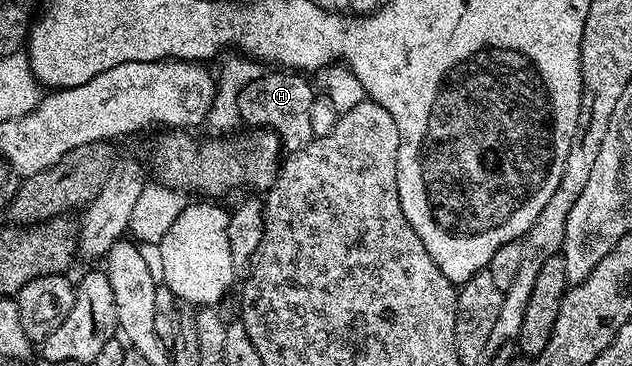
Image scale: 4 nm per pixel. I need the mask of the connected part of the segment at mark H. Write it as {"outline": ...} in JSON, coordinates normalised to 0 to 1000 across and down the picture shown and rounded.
{"outline":[[[422,191],[413,213],[388,232],[378,260],[380,331],[403,355],[435,361],[456,418],[479,404],[495,377],[494,314],[489,309],[502,251],[479,208],[484,205],[467,191]]]}

